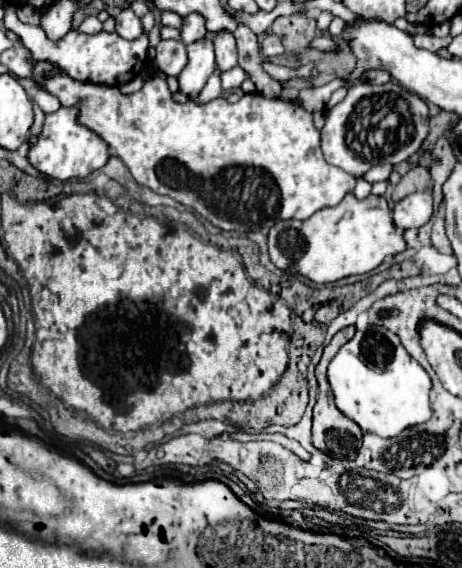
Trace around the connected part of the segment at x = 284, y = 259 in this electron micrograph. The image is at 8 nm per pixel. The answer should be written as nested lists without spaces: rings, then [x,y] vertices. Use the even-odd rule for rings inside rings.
[[[351,192],[337,206],[323,208],[307,220],[275,222],[267,236],[269,258],[281,270],[299,272],[311,282],[327,284],[353,274],[365,274],[377,268],[385,256],[405,250],[405,240],[397,234],[393,212],[383,196],[367,196],[357,200]]]

